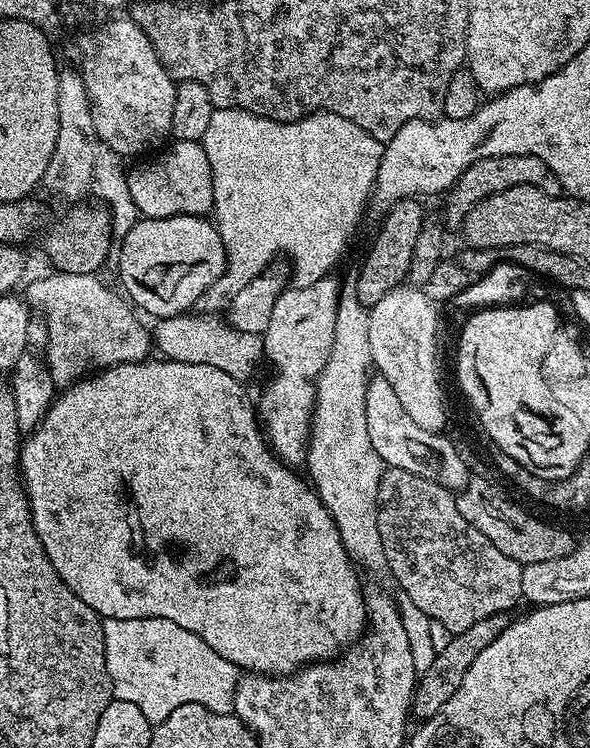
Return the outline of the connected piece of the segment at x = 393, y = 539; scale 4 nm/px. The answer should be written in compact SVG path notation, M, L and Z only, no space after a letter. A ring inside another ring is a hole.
M388 468L385 471L378 486L378 534L382 534L382 550L386 550L388 572L396 579L397 586L404 591L403 595L410 602L414 602L414 606L418 606L418 610L422 610L422 614L430 617L433 625L440 627L441 624L448 634L466 630L470 626L474 626L474 622L482 622L494 614L511 613L511 608L524 600L520 563L514 558L506 558L506 554L502 554L502 550L498 550L498 546L494 546L494 542L490 542L490 538L486 538L486 534L482 534L482 530L474 530L474 526L470 526L470 522L466 522L466 518L462 518L456 505L453 489L438 486L438 482L430 482L430 478L418 478L418 474L410 474L410 470Z

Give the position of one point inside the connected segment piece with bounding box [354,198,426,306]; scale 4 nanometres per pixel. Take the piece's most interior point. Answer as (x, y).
(385, 267)

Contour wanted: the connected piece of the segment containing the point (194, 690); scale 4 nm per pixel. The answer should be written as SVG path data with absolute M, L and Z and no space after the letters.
M126 618L125 620L104 620L104 653L106 670L112 679L112 695L122 702L134 702L152 725L158 725L170 718L173 710L187 704L204 704L218 714L233 711L232 703L236 693L238 669L222 654L210 650L198 634L182 630L178 622L166 618Z

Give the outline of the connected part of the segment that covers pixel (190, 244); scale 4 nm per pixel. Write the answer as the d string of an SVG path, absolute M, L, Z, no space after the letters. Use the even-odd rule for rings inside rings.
M167 216L157 220L141 218L119 244L120 280L125 288L123 291L141 313L149 312L152 316L171 318L187 313L195 305L196 299L224 273L226 266L226 250L222 246L222 238L215 223L203 216Z

